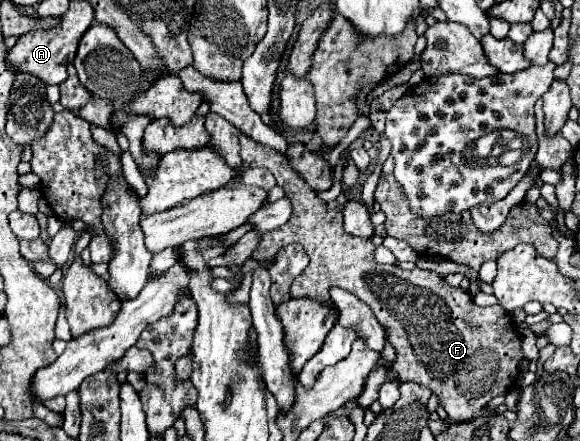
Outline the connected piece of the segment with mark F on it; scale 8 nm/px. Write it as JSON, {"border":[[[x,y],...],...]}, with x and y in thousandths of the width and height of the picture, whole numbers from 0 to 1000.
{"border":[[[409,295],[409,308],[422,381],[460,381],[474,399],[478,422],[491,431],[491,449],[505,472],[495,508],[450,531],[436,585],[447,594],[466,592],[484,558],[509,549],[519,553],[536,585],[526,617],[502,644],[502,676],[533,676],[557,689],[567,685],[567,658],[574,649],[609,662],[643,703],[650,730],[667,753],[671,780],[684,794],[684,816],[674,830],[674,844],[684,848],[684,866],[716,866],[740,880],[781,957],[833,943],[847,902],[888,875],[895,821],[905,807],[878,707],[860,689],[843,698],[822,694],[802,658],[774,649],[753,617],[650,599],[643,590],[647,553],[633,540],[602,535],[591,522],[588,481],[567,476],[478,340],[433,317],[416,304],[416,295]]]}

